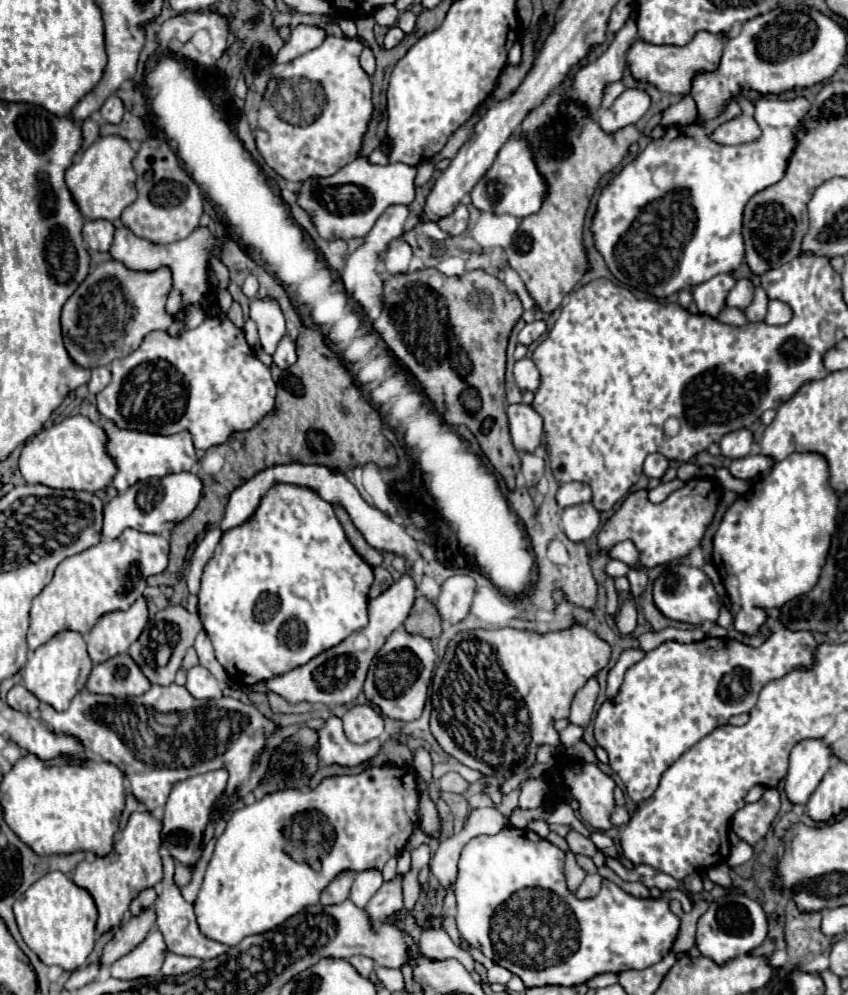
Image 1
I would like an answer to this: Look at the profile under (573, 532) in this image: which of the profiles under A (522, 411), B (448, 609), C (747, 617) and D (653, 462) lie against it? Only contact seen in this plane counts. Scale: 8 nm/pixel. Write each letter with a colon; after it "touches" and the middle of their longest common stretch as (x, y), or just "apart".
A: apart
B: apart
C: apart
D: apart

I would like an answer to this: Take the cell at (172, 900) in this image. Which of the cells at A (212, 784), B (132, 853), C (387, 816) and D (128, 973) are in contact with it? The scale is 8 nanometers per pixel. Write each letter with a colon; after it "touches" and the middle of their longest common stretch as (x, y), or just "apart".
A: touches (170, 854)
B: touches (161, 867)
C: touches (202, 932)
D: touches (162, 938)

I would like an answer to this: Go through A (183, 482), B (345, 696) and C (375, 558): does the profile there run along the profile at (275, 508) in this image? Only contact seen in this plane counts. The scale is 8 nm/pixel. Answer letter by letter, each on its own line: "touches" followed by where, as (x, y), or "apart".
A: apart
B: touches (325, 650)
C: touches (348, 539)

